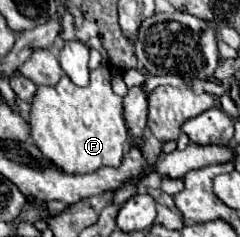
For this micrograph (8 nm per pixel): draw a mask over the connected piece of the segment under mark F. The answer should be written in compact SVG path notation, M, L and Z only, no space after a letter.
M98 67L90 71L90 85L76 87L66 75L52 87L38 87L38 93L32 101L30 129L36 147L48 157L54 165L60 165L64 173L92 173L100 167L116 167L124 159L124 147L128 141L128 129L122 117L122 97L112 91L110 71Z

